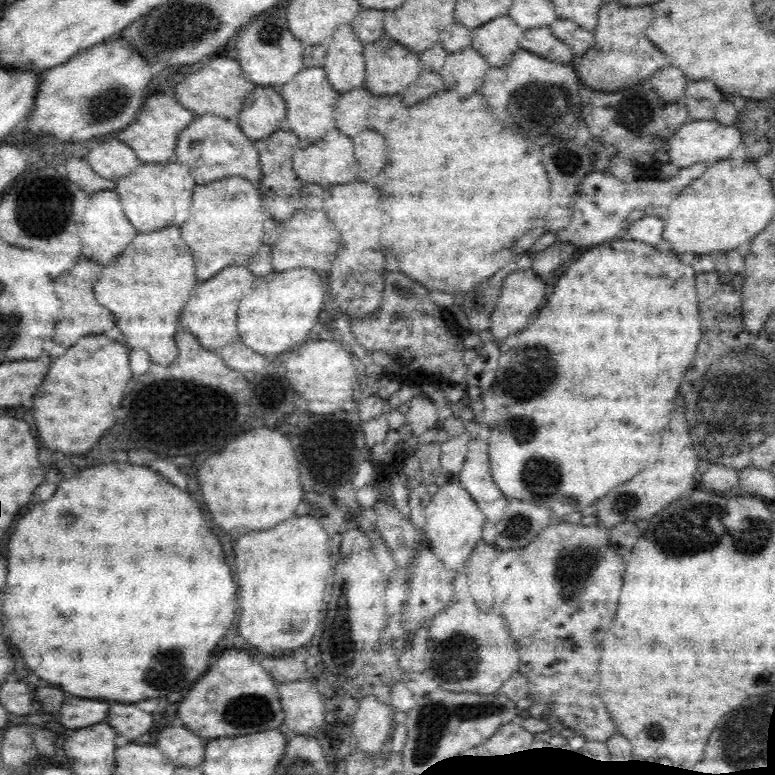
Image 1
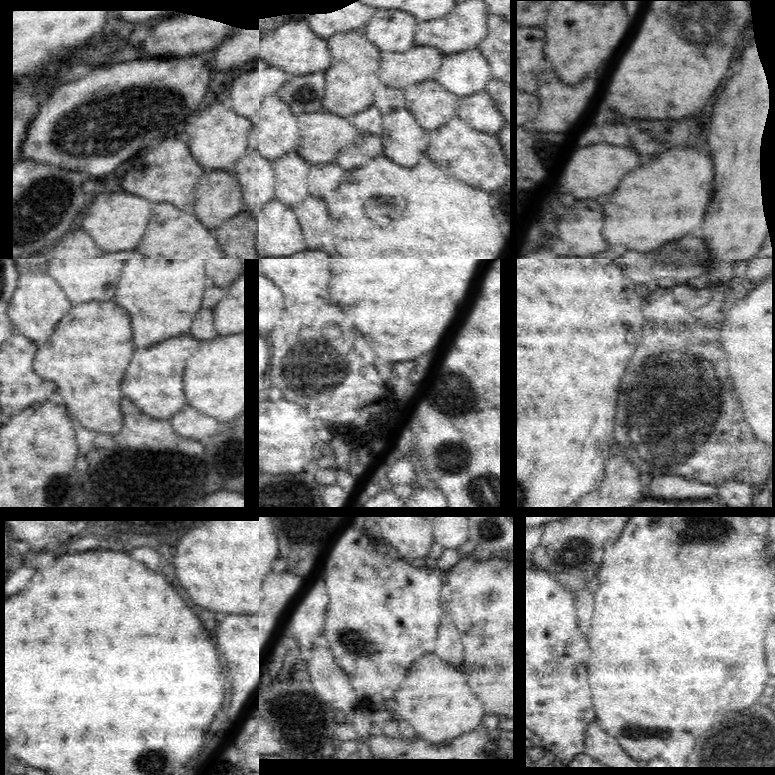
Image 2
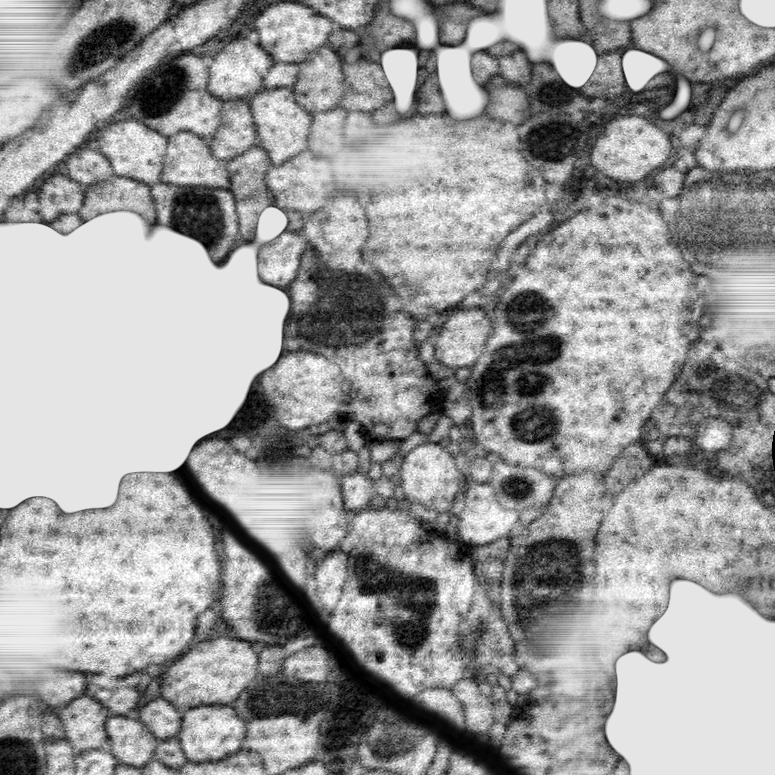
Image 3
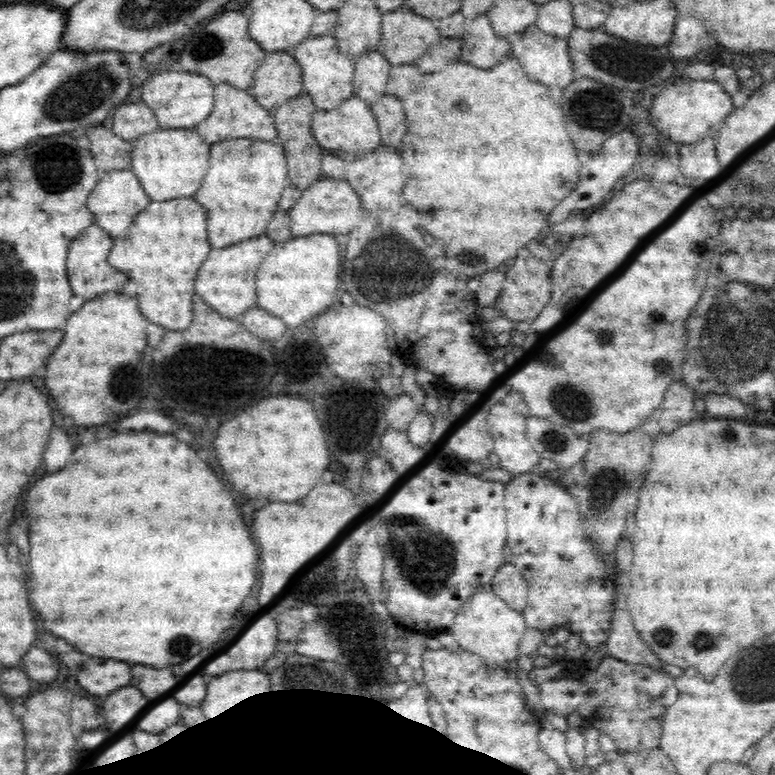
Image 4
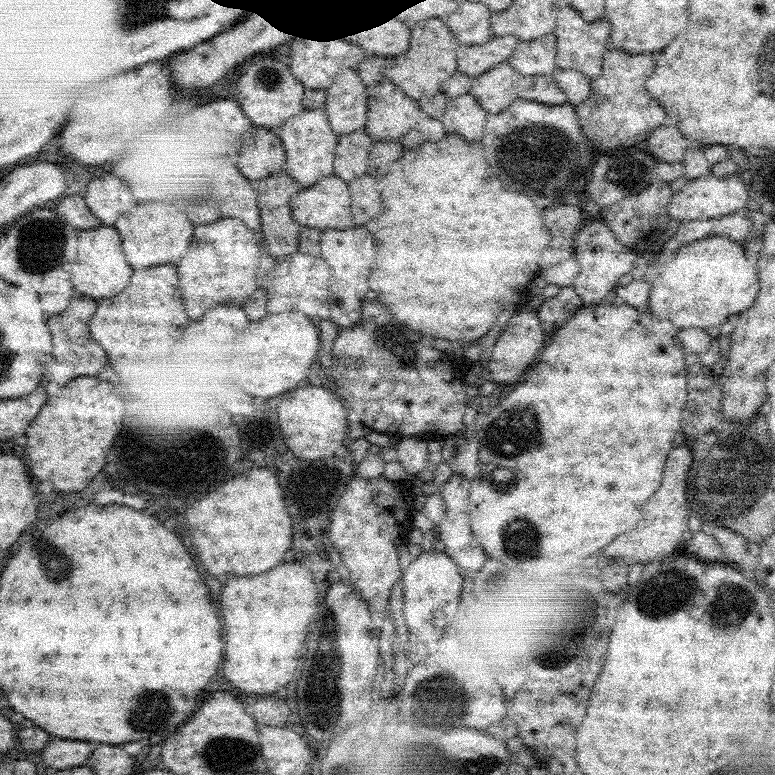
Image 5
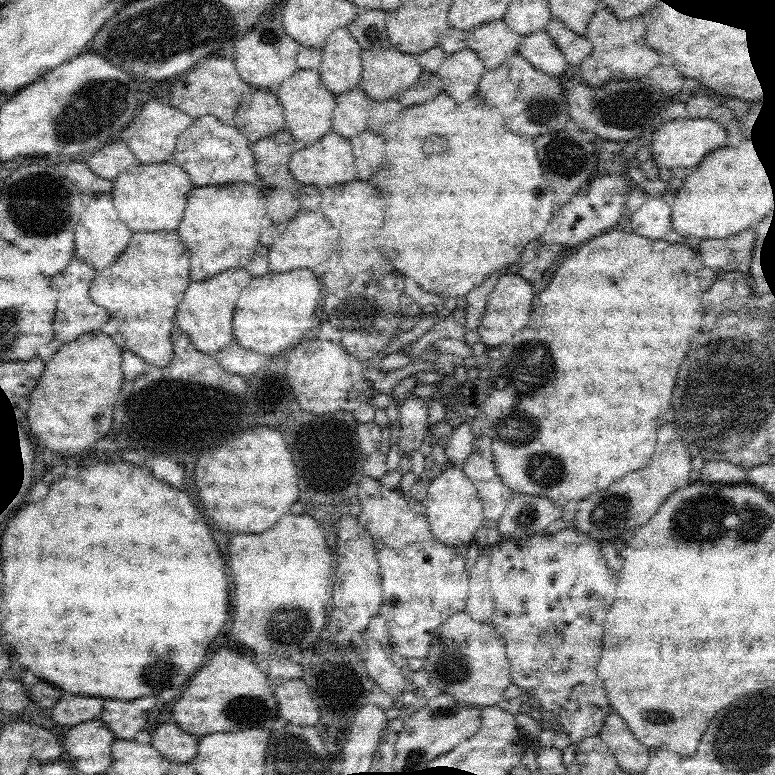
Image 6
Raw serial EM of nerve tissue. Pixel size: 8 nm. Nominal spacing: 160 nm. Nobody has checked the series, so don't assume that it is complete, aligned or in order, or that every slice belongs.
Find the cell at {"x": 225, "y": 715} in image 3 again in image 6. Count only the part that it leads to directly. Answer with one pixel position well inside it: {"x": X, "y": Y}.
{"x": 233, "y": 763}

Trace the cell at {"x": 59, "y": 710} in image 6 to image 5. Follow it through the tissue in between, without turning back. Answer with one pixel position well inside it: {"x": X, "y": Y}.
{"x": 59, "y": 754}

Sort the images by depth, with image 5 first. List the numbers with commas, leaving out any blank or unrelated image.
5, 1, 6, 2, 4, 3

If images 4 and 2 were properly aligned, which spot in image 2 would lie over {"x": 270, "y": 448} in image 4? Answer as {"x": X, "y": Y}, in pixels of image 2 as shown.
{"x": 221, "y": 559}

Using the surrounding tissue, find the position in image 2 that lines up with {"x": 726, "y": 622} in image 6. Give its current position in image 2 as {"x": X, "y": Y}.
{"x": 709, "y": 643}

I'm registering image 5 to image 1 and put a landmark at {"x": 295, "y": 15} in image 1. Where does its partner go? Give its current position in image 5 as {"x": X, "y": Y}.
{"x": 294, "y": 60}

